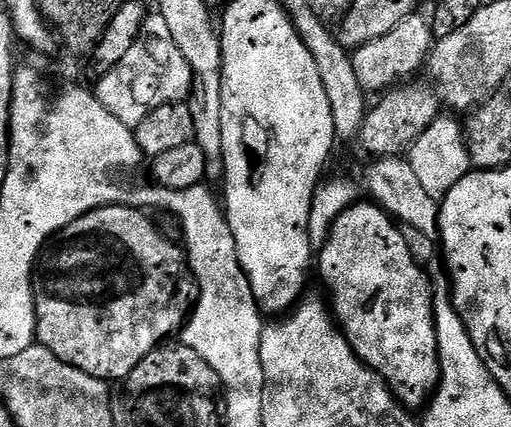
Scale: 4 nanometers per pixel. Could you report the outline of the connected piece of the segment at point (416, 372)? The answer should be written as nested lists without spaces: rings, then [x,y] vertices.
[[[360,200],[354,206],[350,206],[341,216],[337,216],[335,227],[329,232],[327,243],[322,246],[317,254],[317,270],[331,293],[329,306],[337,319],[337,325],[343,331],[347,342],[353,348],[353,352],[363,361],[370,370],[376,370],[383,377],[384,382],[396,398],[408,408],[422,407],[435,393],[435,387],[439,385],[439,349],[437,348],[437,332],[435,331],[435,295],[433,293],[433,282],[430,277],[423,275],[424,267],[415,261],[415,255],[411,252],[411,246],[407,243],[407,235],[397,225],[394,218],[387,211],[376,206],[374,201]]]

